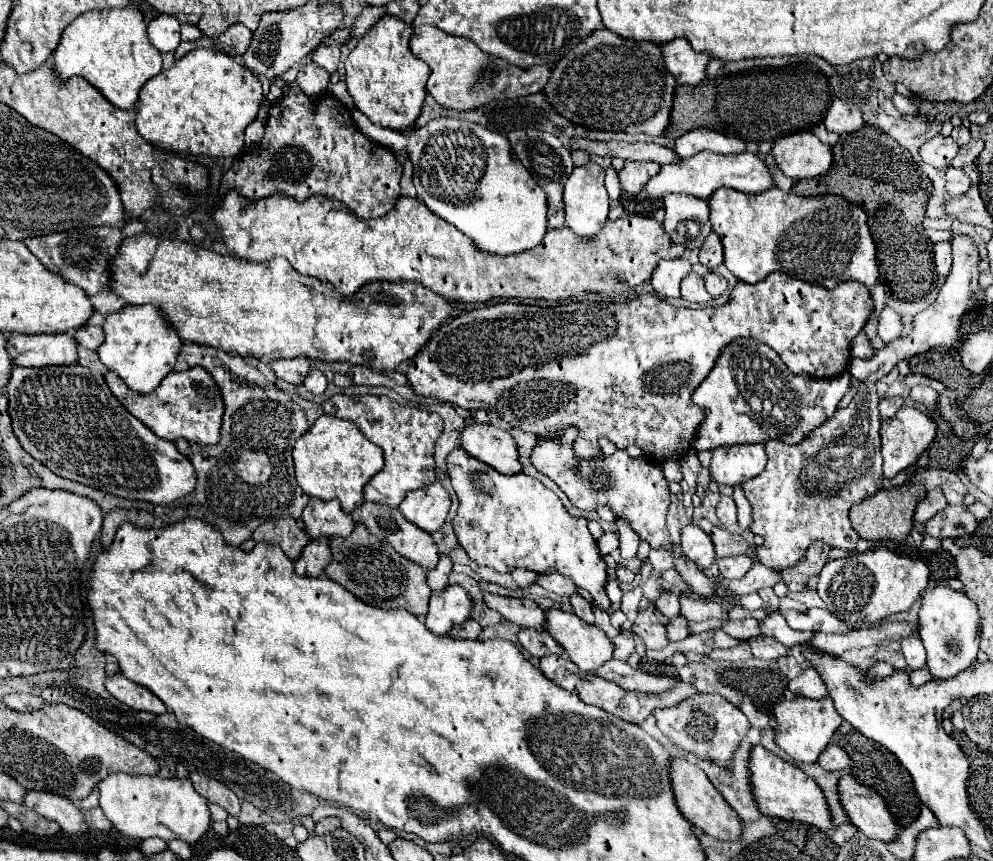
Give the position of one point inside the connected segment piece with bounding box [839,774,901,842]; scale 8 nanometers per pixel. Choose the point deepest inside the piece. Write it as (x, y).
(868, 811)

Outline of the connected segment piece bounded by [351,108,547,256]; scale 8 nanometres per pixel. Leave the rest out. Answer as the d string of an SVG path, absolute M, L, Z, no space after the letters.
M355 108L351 110L351 114L359 132L363 132L363 136L367 136L369 140L375 140L377 144L383 144L385 148L391 148L391 152L395 154L403 152L411 160L417 198L423 200L423 204L433 214L453 224L463 234L467 234L481 250L507 256L507 254L519 254L519 252L531 250L543 240L547 232L547 196L537 186L533 176L525 170L525 166L519 160L511 158L511 146L507 138L501 136L499 132L467 120L439 118L439 120L431 120L423 128L415 128L415 130L409 130L407 134L401 134L401 132L391 132L387 128L379 128L377 124L371 124L369 118Z

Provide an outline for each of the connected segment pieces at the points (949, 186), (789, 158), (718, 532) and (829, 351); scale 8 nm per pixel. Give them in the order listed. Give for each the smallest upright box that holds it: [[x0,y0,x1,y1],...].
[[946,166,971,194],[771,132,831,178],[693,518,757,560],[407,272,873,464]]

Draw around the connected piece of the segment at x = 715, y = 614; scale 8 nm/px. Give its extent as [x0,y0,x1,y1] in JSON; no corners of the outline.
[679,596,727,622]

